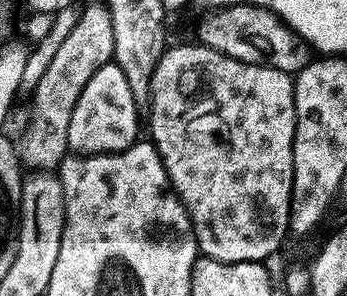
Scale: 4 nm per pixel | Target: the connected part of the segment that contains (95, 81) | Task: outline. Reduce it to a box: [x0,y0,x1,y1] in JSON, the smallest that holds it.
[67,62,139,154]

